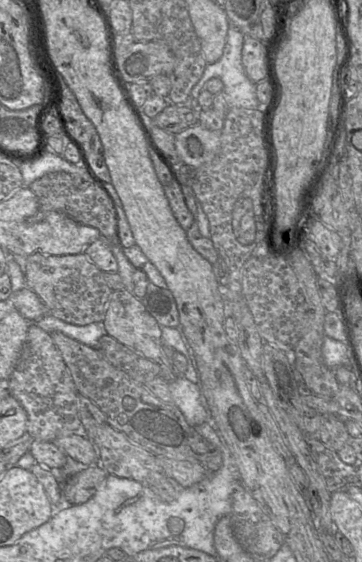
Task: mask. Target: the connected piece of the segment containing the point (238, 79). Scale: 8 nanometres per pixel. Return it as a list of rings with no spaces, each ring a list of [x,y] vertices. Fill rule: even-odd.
[[[230,25],[221,58],[206,65],[202,77],[192,88],[187,103],[181,105],[197,107],[199,94],[206,82],[211,78],[219,78],[223,82],[222,93],[230,108],[258,109],[256,84],[247,77],[242,65],[243,41],[244,35]]]

